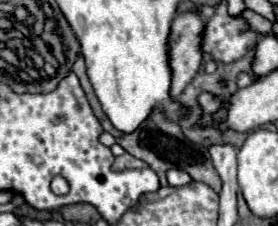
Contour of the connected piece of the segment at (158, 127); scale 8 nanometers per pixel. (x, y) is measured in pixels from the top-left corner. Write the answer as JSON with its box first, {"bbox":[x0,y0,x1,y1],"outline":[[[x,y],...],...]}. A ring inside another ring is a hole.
{"bbox":[72,55,220,189],"outline":[[[78,55],[78,59],[74,61],[72,71],[78,75],[80,85],[82,85],[84,93],[86,93],[86,97],[88,97],[88,101],[90,101],[90,107],[92,107],[94,115],[98,117],[100,125],[104,127],[104,131],[112,133],[114,139],[118,141],[118,145],[124,147],[126,153],[130,153],[132,157],[142,159],[144,163],[148,163],[148,167],[154,169],[156,175],[160,177],[160,183],[162,183],[162,185],[166,183],[166,171],[174,167],[174,169],[186,171],[194,181],[204,181],[204,183],[210,183],[214,189],[220,189],[220,179],[218,179],[220,175],[216,173],[216,169],[214,169],[214,165],[212,165],[212,159],[210,159],[210,155],[208,155],[208,149],[206,149],[204,145],[192,143],[192,141],[182,133],[182,129],[180,129],[180,125],[178,125],[176,121],[160,115],[160,111],[154,111],[154,113],[152,113],[152,119],[148,119],[148,123],[144,123],[144,127],[140,127],[140,131],[134,131],[132,135],[124,135],[124,133],[120,135],[120,131],[116,131],[116,129],[112,127],[112,123],[106,119],[106,115],[104,115],[102,109],[100,109],[100,103],[98,103],[98,99],[96,99],[96,95],[94,95],[94,91],[92,91],[92,85],[90,85],[90,81],[88,81],[88,77],[86,77],[86,67],[84,67],[82,55]]]}

